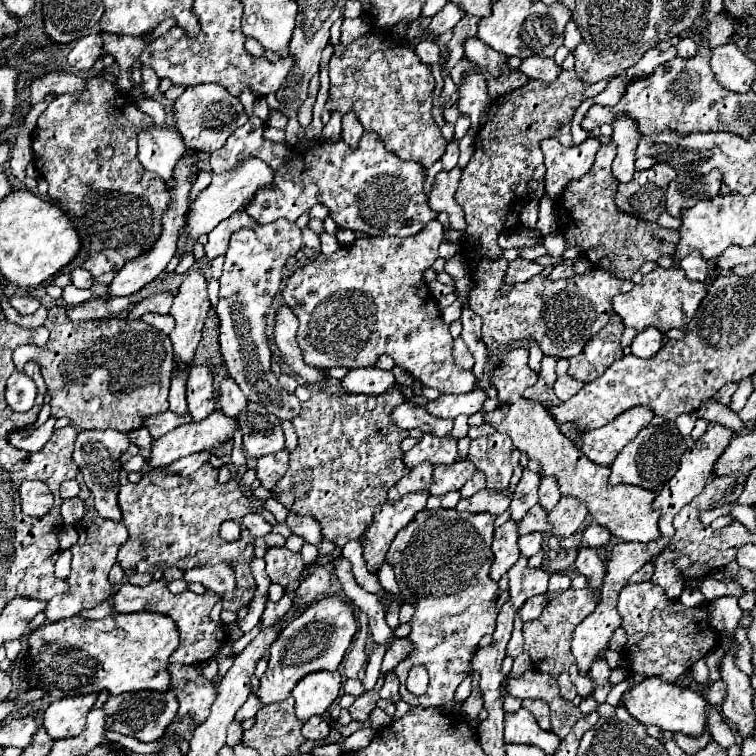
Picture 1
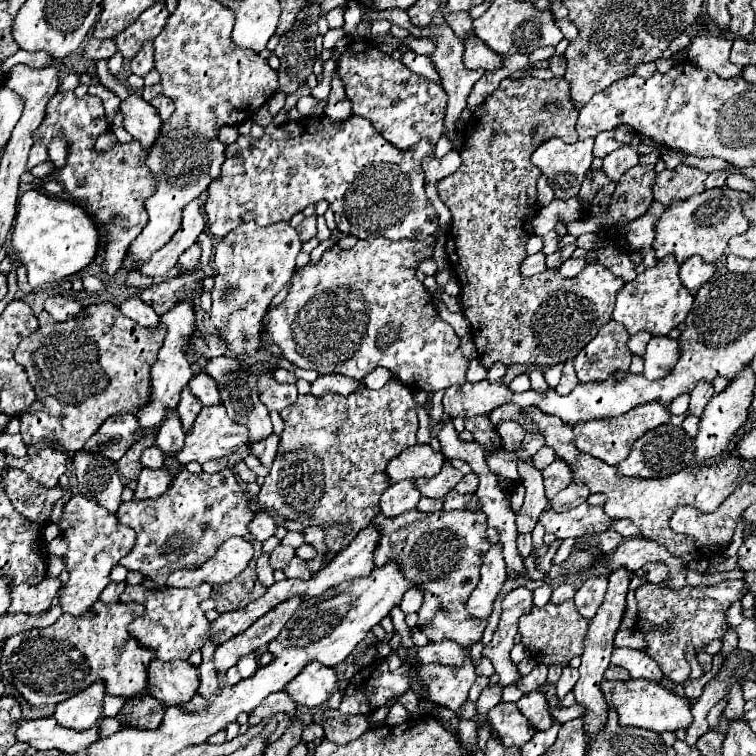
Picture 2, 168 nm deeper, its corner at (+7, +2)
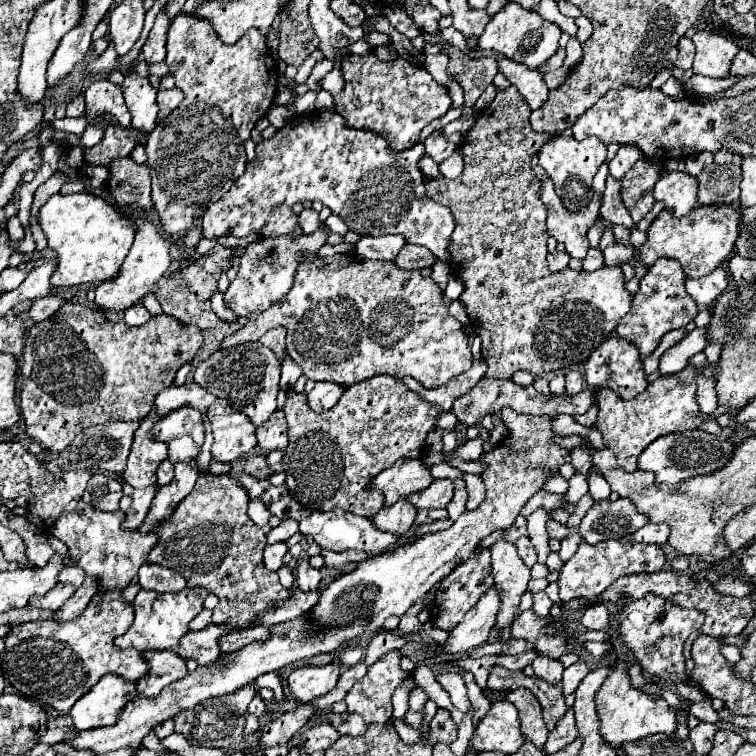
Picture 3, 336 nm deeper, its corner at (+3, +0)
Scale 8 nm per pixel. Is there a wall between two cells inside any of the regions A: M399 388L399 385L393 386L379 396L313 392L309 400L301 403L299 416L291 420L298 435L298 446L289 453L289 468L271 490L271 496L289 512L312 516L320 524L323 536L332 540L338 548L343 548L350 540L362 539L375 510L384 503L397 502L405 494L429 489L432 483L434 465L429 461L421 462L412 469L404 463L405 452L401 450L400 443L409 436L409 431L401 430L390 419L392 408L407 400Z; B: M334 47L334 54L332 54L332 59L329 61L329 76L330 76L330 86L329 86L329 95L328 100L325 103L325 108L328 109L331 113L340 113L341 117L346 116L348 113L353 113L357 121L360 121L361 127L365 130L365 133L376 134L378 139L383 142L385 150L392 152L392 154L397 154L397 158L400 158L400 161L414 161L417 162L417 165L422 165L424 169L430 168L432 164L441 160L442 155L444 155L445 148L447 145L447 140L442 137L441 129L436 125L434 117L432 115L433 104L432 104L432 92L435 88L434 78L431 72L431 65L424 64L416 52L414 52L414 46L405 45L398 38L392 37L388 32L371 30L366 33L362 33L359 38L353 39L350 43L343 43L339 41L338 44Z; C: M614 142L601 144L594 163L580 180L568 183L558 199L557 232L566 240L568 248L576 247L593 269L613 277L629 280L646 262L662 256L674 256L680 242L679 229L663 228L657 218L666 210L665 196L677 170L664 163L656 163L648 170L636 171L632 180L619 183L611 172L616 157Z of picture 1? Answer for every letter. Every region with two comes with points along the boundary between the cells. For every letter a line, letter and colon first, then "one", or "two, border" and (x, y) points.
A: two, border (410, 471), (400, 477), (387, 490), (387, 500)
B: one
C: two, border (619, 183), (614, 197), (617, 206), (625, 213), (656, 222)

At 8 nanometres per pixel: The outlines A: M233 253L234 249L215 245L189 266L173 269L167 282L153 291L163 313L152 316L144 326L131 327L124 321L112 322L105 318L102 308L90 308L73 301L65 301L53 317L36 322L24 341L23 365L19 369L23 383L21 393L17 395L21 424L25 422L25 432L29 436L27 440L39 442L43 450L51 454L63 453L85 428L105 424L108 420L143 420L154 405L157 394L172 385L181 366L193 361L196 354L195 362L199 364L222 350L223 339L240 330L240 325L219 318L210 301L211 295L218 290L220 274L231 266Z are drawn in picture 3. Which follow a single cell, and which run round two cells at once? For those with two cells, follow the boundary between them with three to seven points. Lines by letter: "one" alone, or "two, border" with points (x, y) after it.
A: two, border (163, 313), (172, 315), (186, 324), (193, 324), (199, 330), (202, 343), (197, 353)

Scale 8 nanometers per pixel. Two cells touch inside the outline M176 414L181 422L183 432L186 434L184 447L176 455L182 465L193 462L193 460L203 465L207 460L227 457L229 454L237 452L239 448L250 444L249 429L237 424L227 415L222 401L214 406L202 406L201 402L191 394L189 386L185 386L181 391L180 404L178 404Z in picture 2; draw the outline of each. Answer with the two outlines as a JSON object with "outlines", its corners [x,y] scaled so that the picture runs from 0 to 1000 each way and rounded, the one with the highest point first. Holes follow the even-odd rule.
{"outlines":[[[[245,511],[238,521],[238,534],[235,534],[233,548],[239,558],[242,571],[246,575],[253,573],[257,558],[259,558],[259,553],[263,545],[266,545],[266,541],[266,532],[263,532],[263,529],[261,529],[261,526],[253,521],[250,511]]],[[[291,530],[283,537],[267,537],[253,573],[245,578],[243,591],[234,599],[233,604],[234,608],[239,610],[241,615],[255,611],[255,608],[269,615],[274,608],[300,604],[303,601],[313,598],[316,593],[321,593],[327,587],[331,587],[329,567],[310,558],[300,549],[298,536]]]]}

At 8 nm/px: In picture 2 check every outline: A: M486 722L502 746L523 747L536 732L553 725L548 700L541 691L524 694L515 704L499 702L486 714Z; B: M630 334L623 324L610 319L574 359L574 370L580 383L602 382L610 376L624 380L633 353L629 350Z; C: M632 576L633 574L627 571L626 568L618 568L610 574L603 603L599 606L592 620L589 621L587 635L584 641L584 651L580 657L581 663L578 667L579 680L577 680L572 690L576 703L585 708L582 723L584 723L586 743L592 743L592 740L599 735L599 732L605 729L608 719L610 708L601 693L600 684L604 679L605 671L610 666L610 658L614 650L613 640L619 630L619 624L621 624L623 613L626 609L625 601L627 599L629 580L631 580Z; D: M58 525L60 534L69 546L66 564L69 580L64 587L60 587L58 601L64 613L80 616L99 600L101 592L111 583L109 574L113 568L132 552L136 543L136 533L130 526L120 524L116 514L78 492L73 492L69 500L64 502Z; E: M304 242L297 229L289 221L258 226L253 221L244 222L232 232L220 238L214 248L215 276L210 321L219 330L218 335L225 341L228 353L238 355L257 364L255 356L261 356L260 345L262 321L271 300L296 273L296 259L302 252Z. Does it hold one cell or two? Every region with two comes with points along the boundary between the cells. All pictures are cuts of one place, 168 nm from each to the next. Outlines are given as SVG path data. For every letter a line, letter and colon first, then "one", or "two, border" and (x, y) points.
A: two, border (516, 703), (515, 705), (520, 713), (535, 732)
B: one
C: one
D: one
E: one

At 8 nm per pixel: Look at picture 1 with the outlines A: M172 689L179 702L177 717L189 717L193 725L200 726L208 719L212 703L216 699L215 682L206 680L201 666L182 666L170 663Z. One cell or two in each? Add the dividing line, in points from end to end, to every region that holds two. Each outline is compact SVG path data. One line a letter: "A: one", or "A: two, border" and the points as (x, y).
A: one

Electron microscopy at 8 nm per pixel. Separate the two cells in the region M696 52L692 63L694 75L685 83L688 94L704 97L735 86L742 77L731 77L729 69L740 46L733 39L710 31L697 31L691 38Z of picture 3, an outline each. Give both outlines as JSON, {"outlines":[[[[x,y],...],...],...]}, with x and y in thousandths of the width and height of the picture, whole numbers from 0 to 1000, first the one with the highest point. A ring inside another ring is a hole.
{"outlines":[[[[922,41],[914,50],[921,69],[915,94],[940,103],[963,103],[970,75],[979,61],[970,52],[939,41]]],[[[918,97],[918,99],[915,99],[915,102],[905,110],[905,115],[907,116],[910,124],[930,130],[934,126],[939,127],[954,120],[958,122],[958,119],[963,119],[963,116],[972,114],[972,111],[980,104],[981,102],[975,101],[947,104]]]]}

